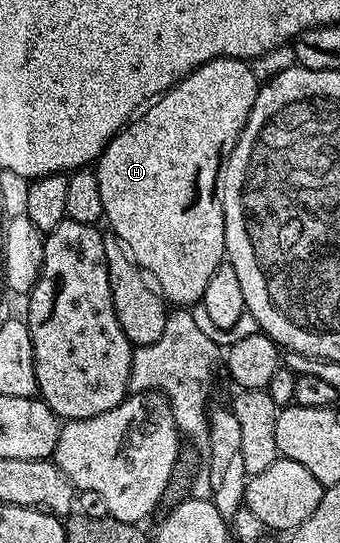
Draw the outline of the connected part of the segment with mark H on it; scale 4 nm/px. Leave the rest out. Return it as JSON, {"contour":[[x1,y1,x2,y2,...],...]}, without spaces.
{"contour":[[213,59,208,61,197,67,190,75,184,76,176,86,168,88,163,95,159,95,137,117,131,118,121,131,117,131,110,138,108,145,96,160,96,170,100,181,100,201,104,201,104,219,107,224,110,222,109,230,125,246,130,253,130,258,146,272,147,276,156,284,157,290,171,304,197,304,202,298,208,281,212,278,212,273,216,273,216,269,226,259,226,230,224,229,224,209,222,208,222,196,220,194,220,176,226,160,230,158,235,145,238,144,240,133,252,113,252,105,256,105,259,86,260,81,252,73,249,62,245,59]]}

